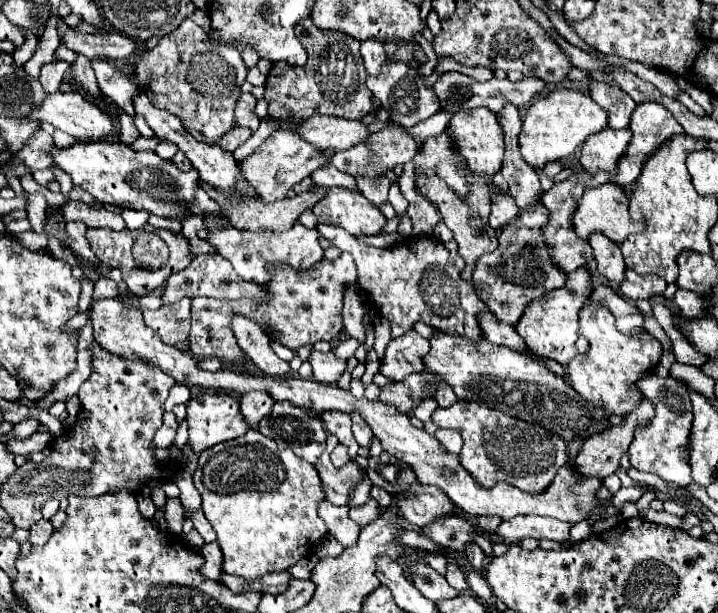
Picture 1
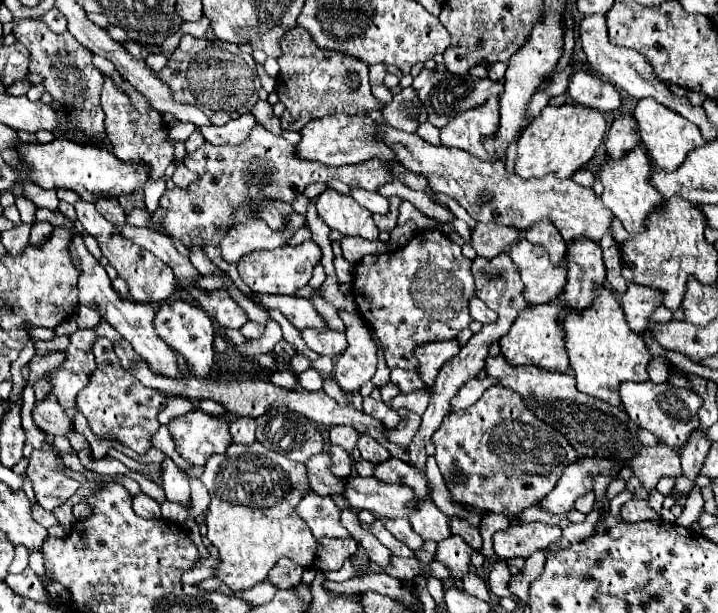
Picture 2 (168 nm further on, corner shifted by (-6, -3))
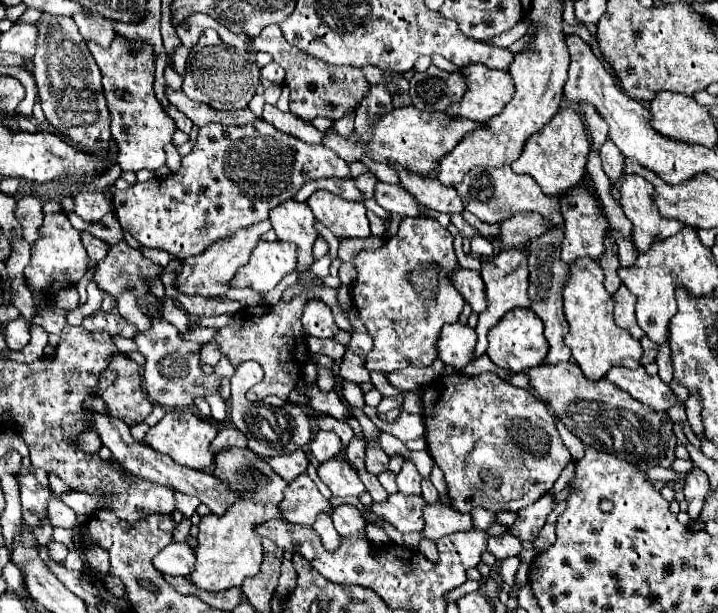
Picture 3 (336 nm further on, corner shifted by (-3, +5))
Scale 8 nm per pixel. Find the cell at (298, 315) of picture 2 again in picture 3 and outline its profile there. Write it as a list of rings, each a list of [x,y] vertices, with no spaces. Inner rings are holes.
[[[309,299],[309,303],[305,303],[301,323],[305,333],[315,337],[333,337],[337,333],[331,309],[323,299]]]

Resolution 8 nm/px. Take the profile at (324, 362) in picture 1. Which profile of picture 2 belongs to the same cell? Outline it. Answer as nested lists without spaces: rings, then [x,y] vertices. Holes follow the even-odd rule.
[[[338,309],[338,317],[344,317],[344,323],[350,327],[346,329],[348,349],[336,363],[336,383],[344,393],[356,393],[376,373],[378,345],[360,315]]]

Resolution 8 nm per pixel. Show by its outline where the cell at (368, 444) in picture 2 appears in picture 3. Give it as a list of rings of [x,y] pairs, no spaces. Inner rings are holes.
[[[367,441],[365,447],[365,467],[369,473],[381,473],[389,465],[389,455],[383,451],[383,447],[377,441]]]

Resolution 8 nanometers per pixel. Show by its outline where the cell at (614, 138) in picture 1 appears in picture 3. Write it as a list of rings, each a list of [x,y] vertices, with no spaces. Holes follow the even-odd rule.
[[[623,173],[619,185],[619,205],[633,223],[633,245],[637,251],[647,251],[657,239],[665,239],[681,231],[685,225],[677,219],[661,217],[653,205],[653,185],[635,173]]]

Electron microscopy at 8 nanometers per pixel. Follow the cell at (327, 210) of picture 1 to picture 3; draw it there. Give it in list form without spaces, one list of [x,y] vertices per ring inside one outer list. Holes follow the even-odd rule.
[[[319,189],[307,199],[307,205],[337,239],[371,235],[367,209],[359,201],[345,201],[341,197],[333,197],[329,191]]]

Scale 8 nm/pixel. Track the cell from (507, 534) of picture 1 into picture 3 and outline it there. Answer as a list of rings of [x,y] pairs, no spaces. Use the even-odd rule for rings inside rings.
[[[503,533],[499,537],[489,537],[487,541],[487,549],[501,561],[505,557],[511,557],[511,555],[519,555],[521,549],[523,549],[523,543],[517,541],[517,537],[513,537],[513,533]]]

